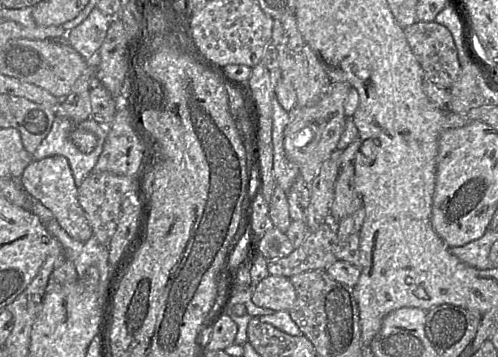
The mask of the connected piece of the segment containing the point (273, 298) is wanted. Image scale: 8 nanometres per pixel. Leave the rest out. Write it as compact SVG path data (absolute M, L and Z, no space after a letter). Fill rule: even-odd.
M269 275L259 281L252 293L252 302L274 311L287 311L298 294L290 279L285 276Z

